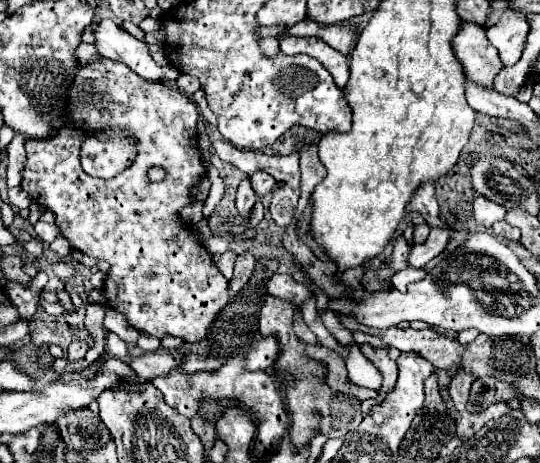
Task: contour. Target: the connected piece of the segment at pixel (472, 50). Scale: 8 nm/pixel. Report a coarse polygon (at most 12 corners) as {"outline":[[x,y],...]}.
{"outline":[[462,21],[452,49],[470,81],[502,69],[484,27]]}

